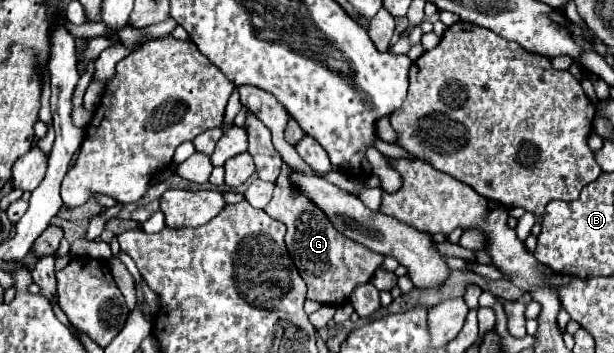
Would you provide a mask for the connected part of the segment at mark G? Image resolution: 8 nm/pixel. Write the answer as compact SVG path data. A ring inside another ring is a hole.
M285 166L279 174L279 180L275 184L275 192L271 202L265 206L265 212L283 222L287 228L285 234L285 244L287 250L293 258L293 264L297 266L301 278L307 284L307 298L317 300L321 304L331 304L331 306L343 306L349 302L351 292L367 284L373 276L373 272L379 268L383 258L379 254L373 254L371 250L365 250L365 246L341 236L329 218L317 210L305 196L297 194L293 188L289 188L289 166Z

